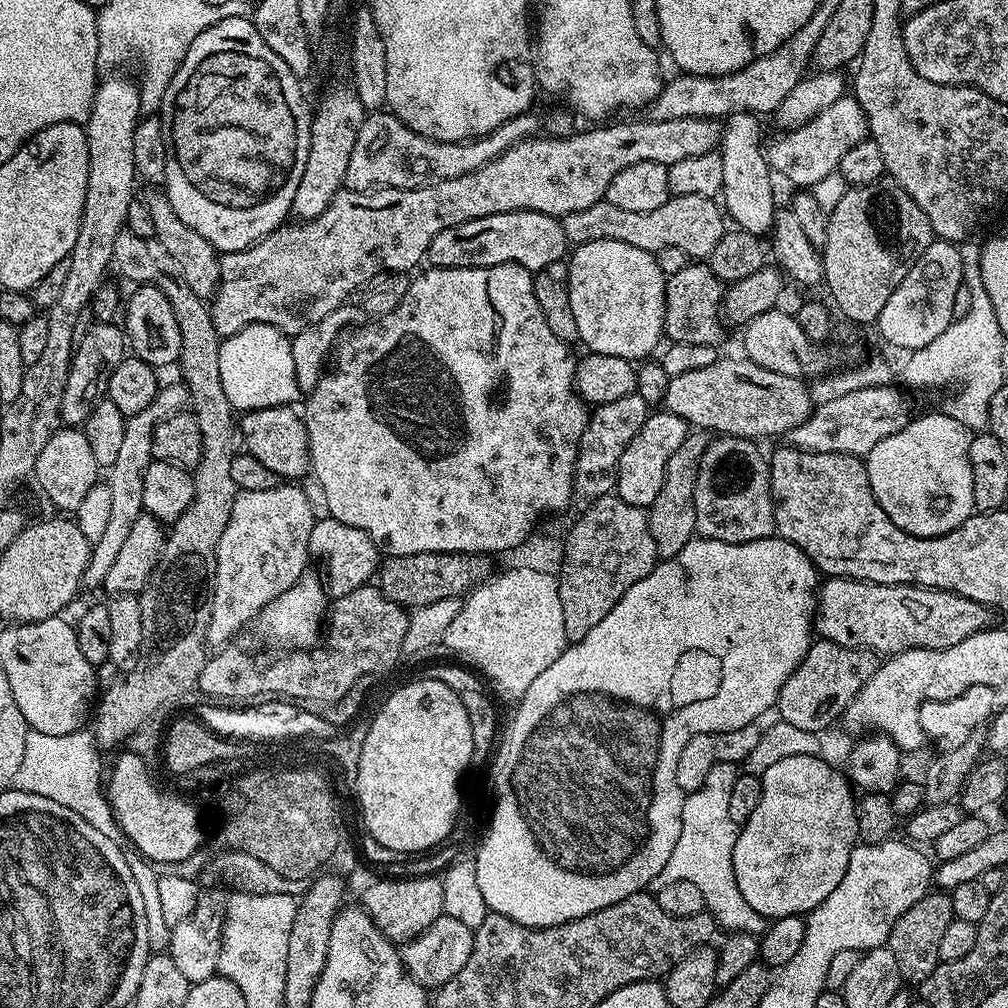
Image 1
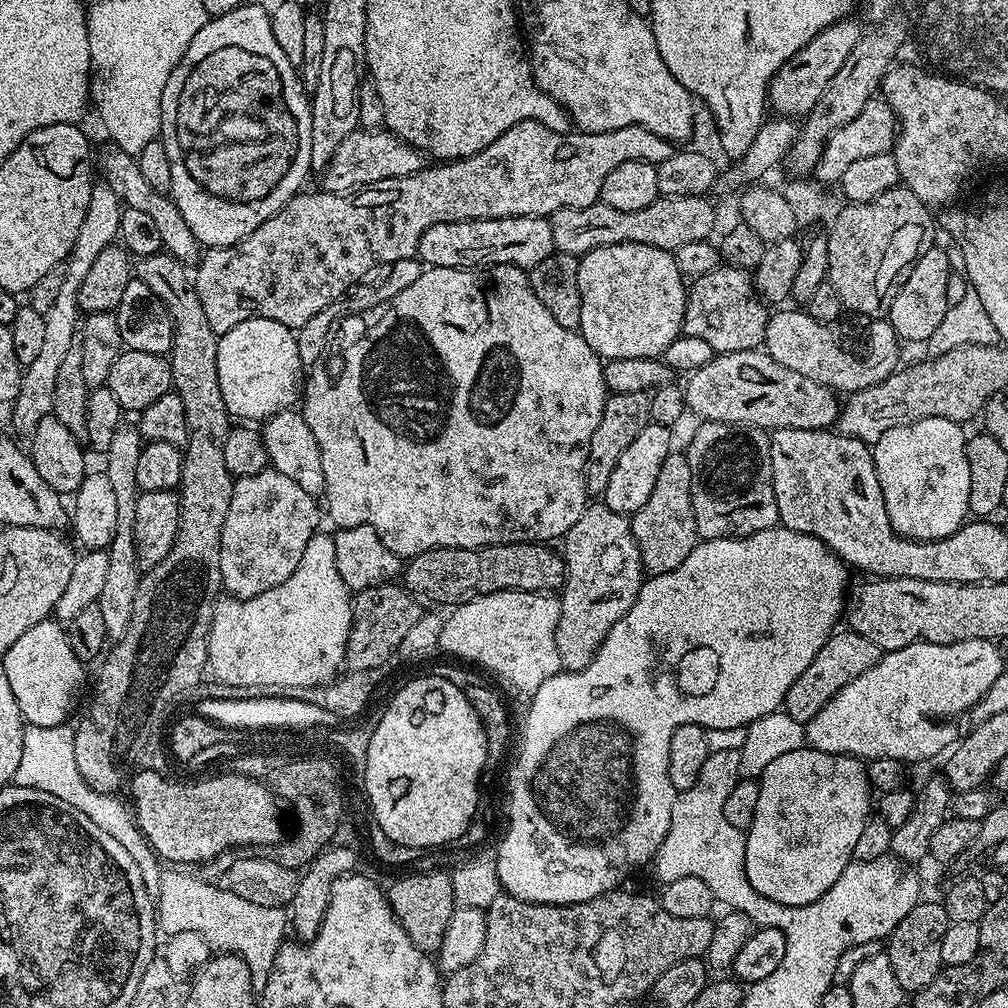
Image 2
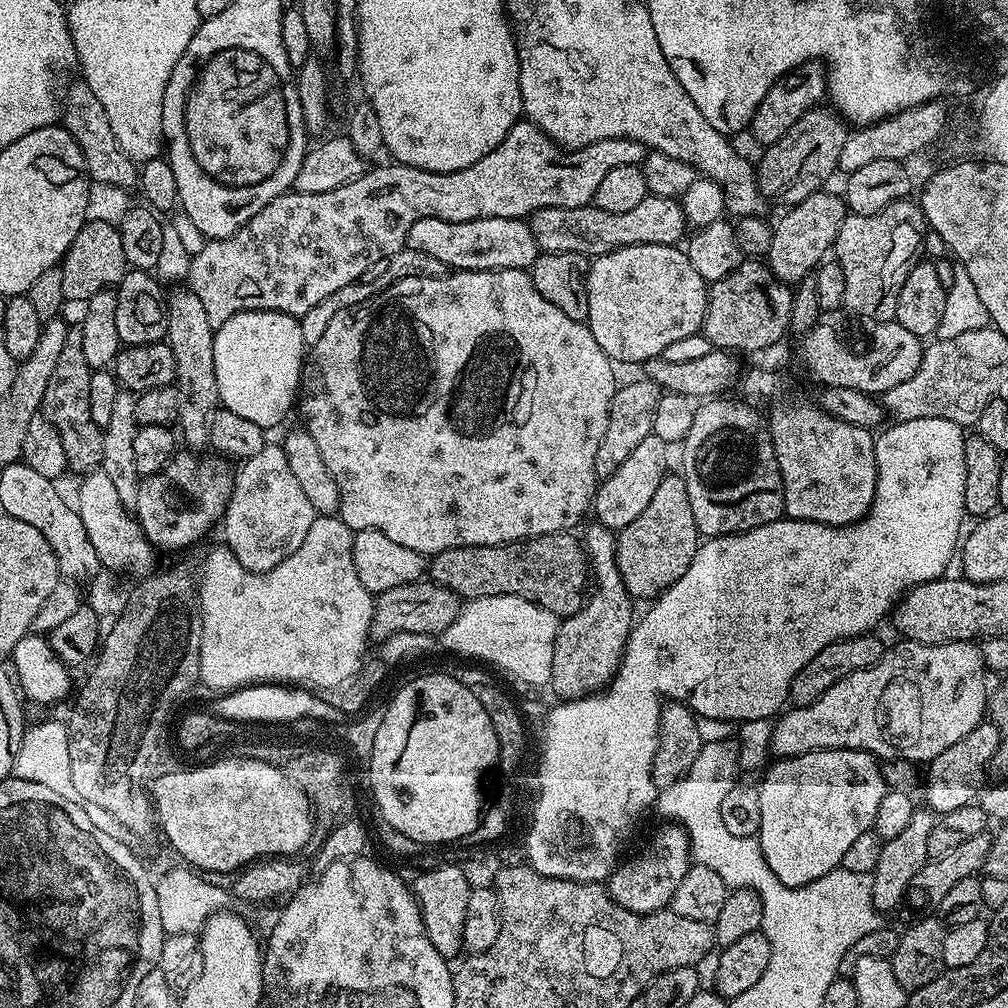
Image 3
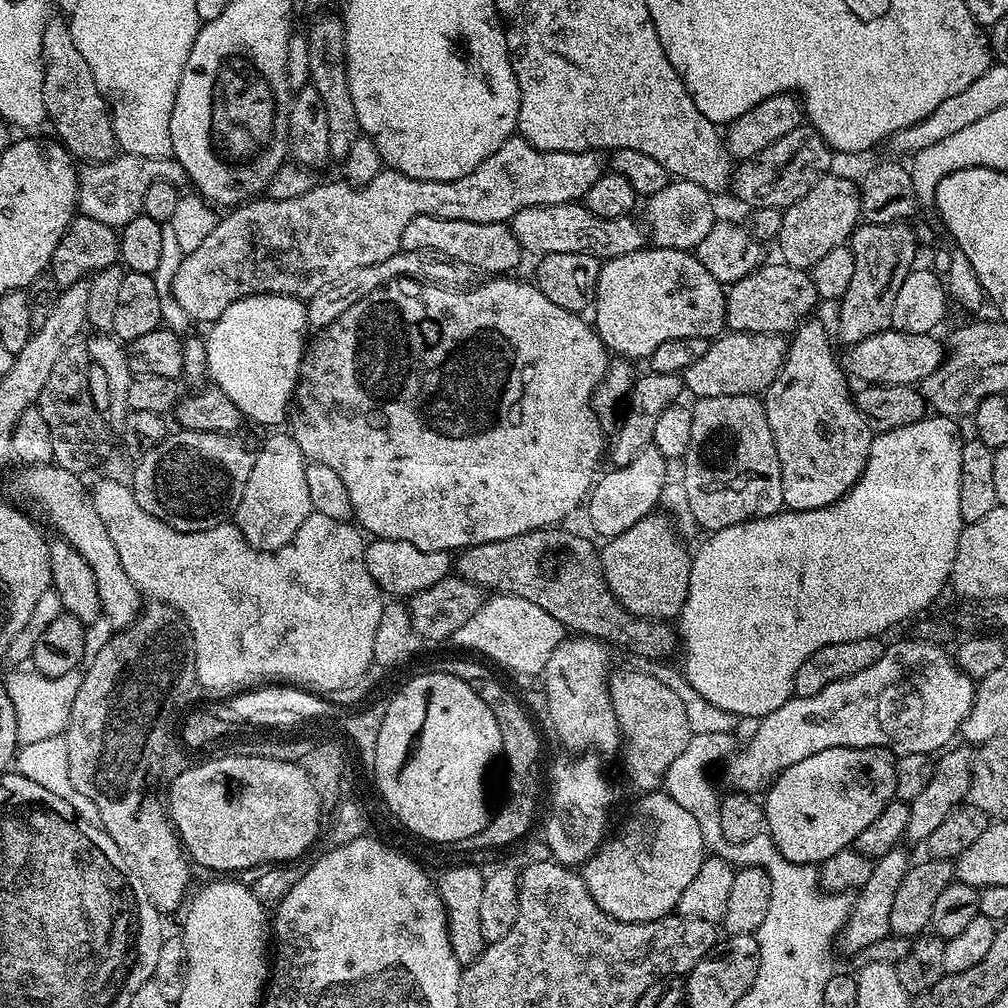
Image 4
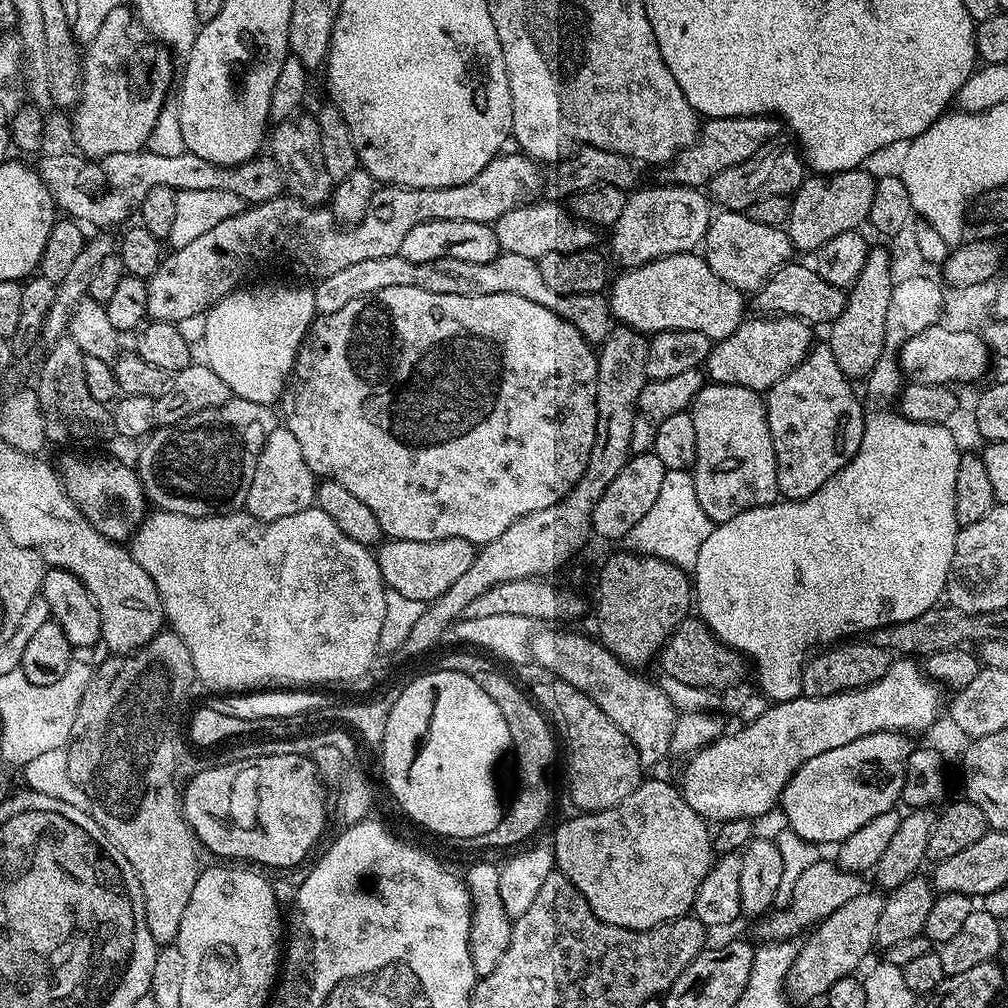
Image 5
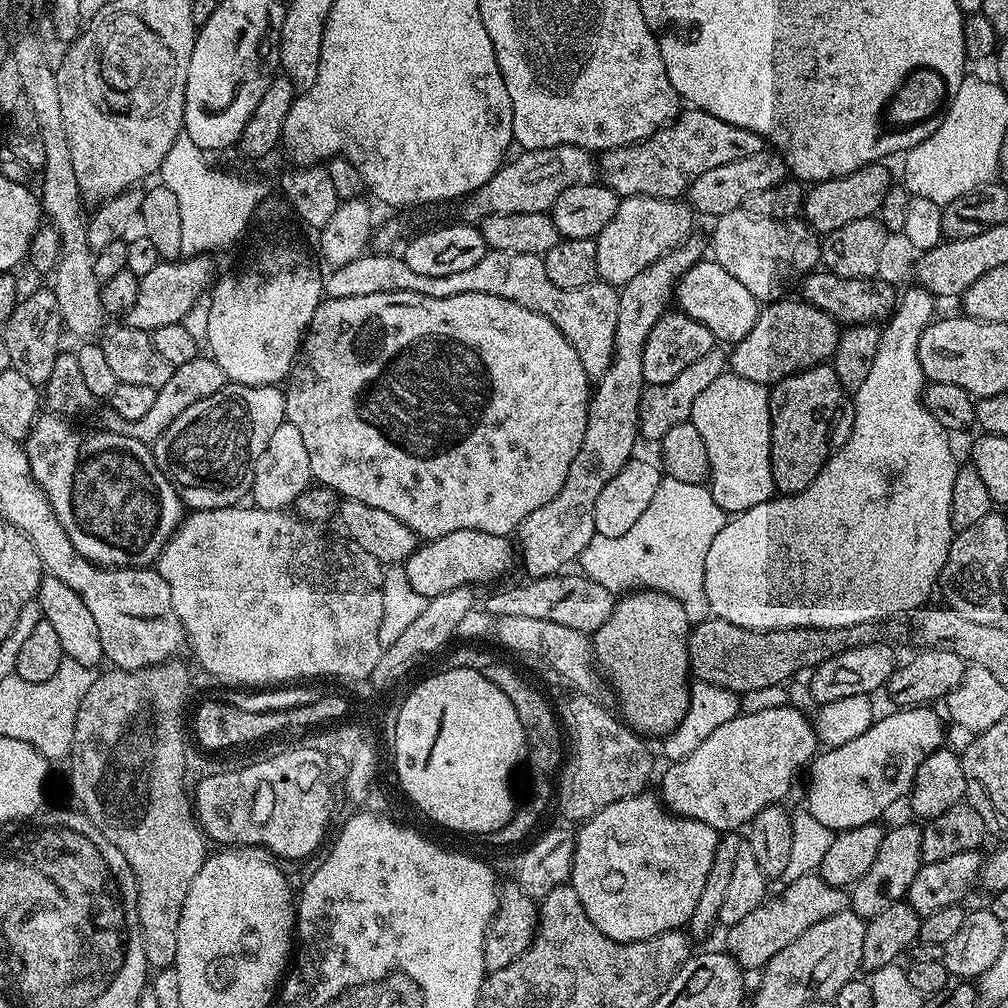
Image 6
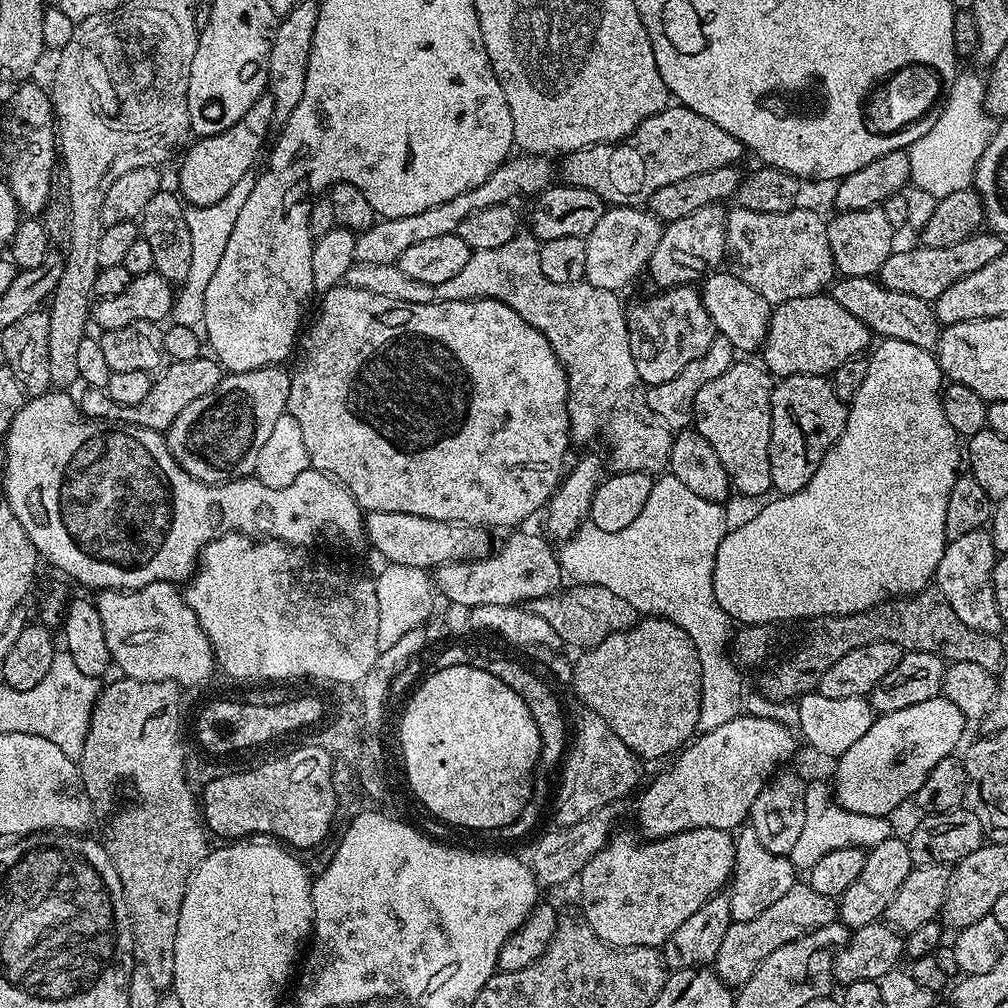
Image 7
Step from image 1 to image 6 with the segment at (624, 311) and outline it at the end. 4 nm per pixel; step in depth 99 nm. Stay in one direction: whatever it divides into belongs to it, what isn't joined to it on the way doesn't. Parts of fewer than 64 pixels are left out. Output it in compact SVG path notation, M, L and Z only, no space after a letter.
M711 258L699 260L693 268L686 270L684 277L676 284L674 300L680 303L677 304L679 311L702 322L702 326L710 330L713 341L724 346L734 346L746 338L746 334L754 330L754 322L761 310L754 294L750 294L750 290L746 290L734 274L726 274L726 270L722 270L722 266Z

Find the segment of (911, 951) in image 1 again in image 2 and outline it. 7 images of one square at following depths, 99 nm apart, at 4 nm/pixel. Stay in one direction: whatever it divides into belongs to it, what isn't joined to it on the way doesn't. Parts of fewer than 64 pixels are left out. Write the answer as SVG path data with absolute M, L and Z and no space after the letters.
M925 899L914 905L910 914L894 926L894 930L886 938L886 951L890 958L890 967L898 977L898 986L904 988L905 993L914 994L922 990L945 967L942 962L942 937L946 935L949 918L943 903Z

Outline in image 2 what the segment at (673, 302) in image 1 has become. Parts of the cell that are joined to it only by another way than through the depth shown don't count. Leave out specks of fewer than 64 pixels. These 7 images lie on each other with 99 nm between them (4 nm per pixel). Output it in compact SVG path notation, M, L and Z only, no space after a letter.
M718 266L695 277L687 290L683 335L702 338L716 354L750 351L763 345L770 308L756 295L756 282L749 269Z

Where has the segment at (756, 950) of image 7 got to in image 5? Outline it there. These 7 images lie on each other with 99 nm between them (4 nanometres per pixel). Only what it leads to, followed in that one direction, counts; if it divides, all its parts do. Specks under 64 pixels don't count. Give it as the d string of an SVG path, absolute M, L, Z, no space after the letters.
M819 858L812 866L808 866L799 875L797 882L794 884L791 896L786 900L788 909L784 913L772 910L759 921L760 932L764 935L765 941L771 942L781 938L791 937L792 932L800 932L811 929L813 926L821 924L834 910L842 910L846 902L858 898L866 890L864 884L865 877L859 872L847 872L836 867L831 859Z

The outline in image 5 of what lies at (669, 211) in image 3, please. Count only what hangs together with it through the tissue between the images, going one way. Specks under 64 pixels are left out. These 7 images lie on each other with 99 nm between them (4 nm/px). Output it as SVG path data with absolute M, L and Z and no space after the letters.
M544 198L541 204L536 203L525 202L518 208L506 210L506 214L496 220L494 227L501 252L522 254L539 262L546 254L587 252L597 247L597 229L585 220L577 220L565 205L564 208L560 205L563 203L553 202L548 198Z

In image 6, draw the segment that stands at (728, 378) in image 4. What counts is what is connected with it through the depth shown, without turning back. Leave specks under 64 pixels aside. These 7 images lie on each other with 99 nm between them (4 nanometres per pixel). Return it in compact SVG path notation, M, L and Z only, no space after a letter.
M781 298L765 303L761 307L758 318L754 322L754 330L746 334L746 338L738 341L730 352L730 368L742 378L750 378L750 382L758 382L765 386L777 384L788 376L793 376L802 368L812 368L816 364L831 361L840 342L841 325L830 314L818 310L813 304L805 304L803 299L788 300Z

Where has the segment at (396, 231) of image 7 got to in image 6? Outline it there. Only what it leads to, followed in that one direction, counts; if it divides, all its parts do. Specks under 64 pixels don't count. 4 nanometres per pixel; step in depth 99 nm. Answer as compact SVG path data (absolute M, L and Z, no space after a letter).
M563 144L553 148L529 148L519 154L521 156L514 157L515 155L513 155L511 159L501 164L498 171L490 178L490 182L486 182L478 190L463 197L462 203L459 205L459 207L461 206L459 219L463 223L479 225L480 221L490 214L548 212L554 206L558 194L562 194L562 190L570 190L570 186L578 186L579 184L591 184L598 176L597 157L589 149L577 144Z

